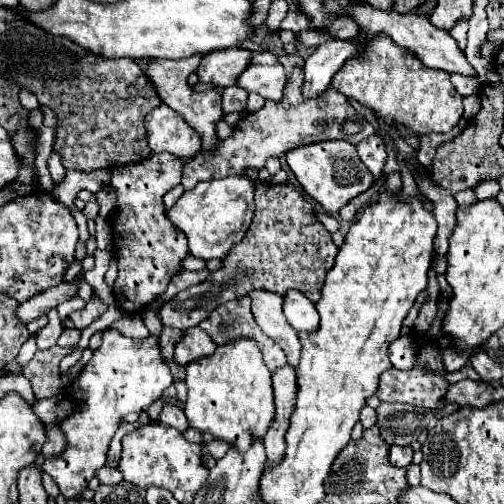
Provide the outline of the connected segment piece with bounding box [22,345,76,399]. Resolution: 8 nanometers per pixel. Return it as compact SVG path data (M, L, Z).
M54 345L46 351L36 351L32 361L22 367L22 375L32 383L32 391L38 399L46 399L46 397L52 397L62 391L58 365L74 349L76 347L64 349L64 347Z

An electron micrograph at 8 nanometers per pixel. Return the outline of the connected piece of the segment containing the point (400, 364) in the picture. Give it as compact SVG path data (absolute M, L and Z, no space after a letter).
M402 335L390 345L390 361L396 369L412 369L414 367L414 343Z

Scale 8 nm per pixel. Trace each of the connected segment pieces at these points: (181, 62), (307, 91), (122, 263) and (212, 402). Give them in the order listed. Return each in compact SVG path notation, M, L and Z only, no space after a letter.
M202 53L198 55L190 55L188 59L178 59L178 61L170 61L170 59L154 59L148 63L148 67L144 69L144 73L150 77L150 81L154 83L160 99L172 107L174 111L178 111L186 123L202 137L202 149L204 151L214 151L220 143L218 135L216 135L216 123L222 119L222 89L214 87L214 89L208 89L208 91L202 91L202 93L194 93L188 85L188 75L194 73L198 69L198 63L202 61Z
M344 39L326 41L324 45L316 47L316 51L304 61L304 85L302 95L306 99L318 99L330 87L334 73L342 67L346 59L358 55L362 45L354 45Z
M152 155L148 161L134 163L134 165L122 165L112 169L112 187L118 193L118 209L112 217L112 239L114 247L120 247L120 259L118 259L118 279L112 287L118 307L126 313L140 313L148 303L152 303L158 295L162 295L170 283L170 279L182 269L182 259L188 255L186 237L178 235L174 227L170 227L170 221L164 215L162 207L162 195L176 187L180 183L182 161L174 159L174 155Z
M240 339L228 343L216 349L214 355L190 363L186 367L186 385L188 397L184 413L188 425L210 433L230 447L236 447L240 453L246 453L254 441L262 439L274 421L272 375L254 341Z

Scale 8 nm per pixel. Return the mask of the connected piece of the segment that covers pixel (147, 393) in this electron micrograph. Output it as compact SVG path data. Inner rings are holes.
M116 329L102 333L102 345L94 351L76 383L68 389L78 403L76 415L66 417L60 425L66 433L68 447L62 455L50 457L44 463L44 471L58 483L66 499L80 497L96 469L104 467L110 441L122 423L124 413L142 413L172 385L172 373L168 361L160 353L160 341L148 335L142 341L130 339Z

